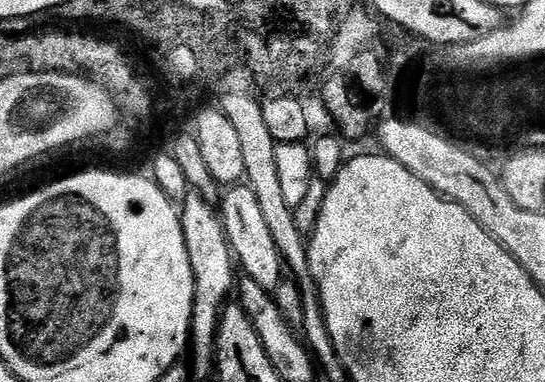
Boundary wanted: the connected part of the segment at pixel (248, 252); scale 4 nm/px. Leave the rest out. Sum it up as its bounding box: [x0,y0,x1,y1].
[219,183,283,291]

